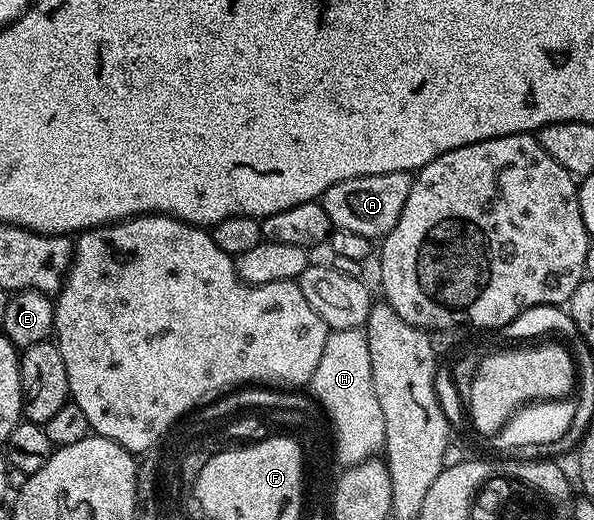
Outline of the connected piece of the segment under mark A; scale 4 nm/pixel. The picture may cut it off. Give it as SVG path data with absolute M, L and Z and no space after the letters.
M406 170L341 180L326 190L321 201L325 212L329 212L329 220L334 229L357 232L357 236L372 240L382 240L397 224L405 208L405 200L409 200L411 180L412 175Z

